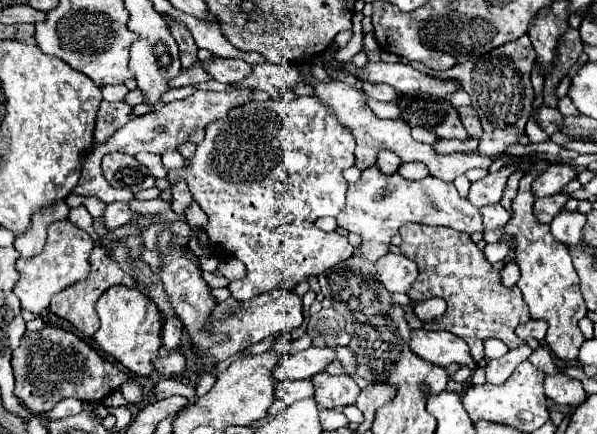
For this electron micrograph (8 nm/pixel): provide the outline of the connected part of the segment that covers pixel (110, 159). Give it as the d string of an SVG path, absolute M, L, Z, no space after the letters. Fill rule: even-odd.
M108 153L102 159L102 171L112 187L130 189L132 193L154 187L156 183L154 175L136 157L122 153Z

